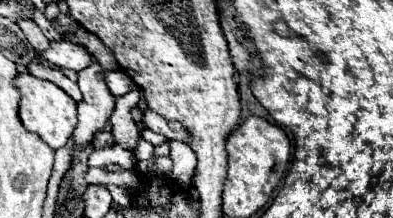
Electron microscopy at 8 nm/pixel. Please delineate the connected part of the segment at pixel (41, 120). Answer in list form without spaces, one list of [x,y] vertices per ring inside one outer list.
[[[28,72],[18,74],[16,86],[20,90],[18,114],[20,114],[20,120],[22,120],[24,128],[38,134],[54,150],[66,146],[66,142],[72,136],[72,130],[76,126],[76,102],[56,84],[52,84],[48,80],[42,80],[42,78],[36,78]]]

